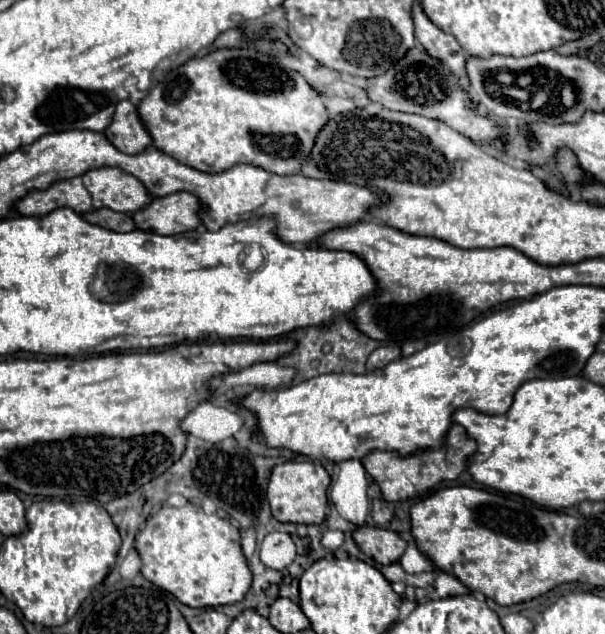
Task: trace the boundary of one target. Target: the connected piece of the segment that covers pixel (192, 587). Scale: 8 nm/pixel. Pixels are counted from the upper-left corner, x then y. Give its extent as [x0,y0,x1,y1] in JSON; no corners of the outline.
[135,503,251,607]

